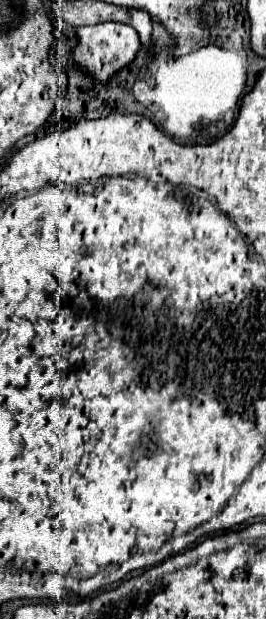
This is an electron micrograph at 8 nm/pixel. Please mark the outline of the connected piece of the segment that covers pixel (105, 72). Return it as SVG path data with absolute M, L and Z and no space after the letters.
M113 21L91 25L91 27L79 27L77 35L79 35L79 45L71 53L71 59L79 67L83 67L87 73L91 73L97 81L103 81L103 83L113 73L117 73L119 69L129 65L135 59L135 53L141 45L139 35L137 35L137 31L133 31L133 27L127 27L125 23L113 23Z

